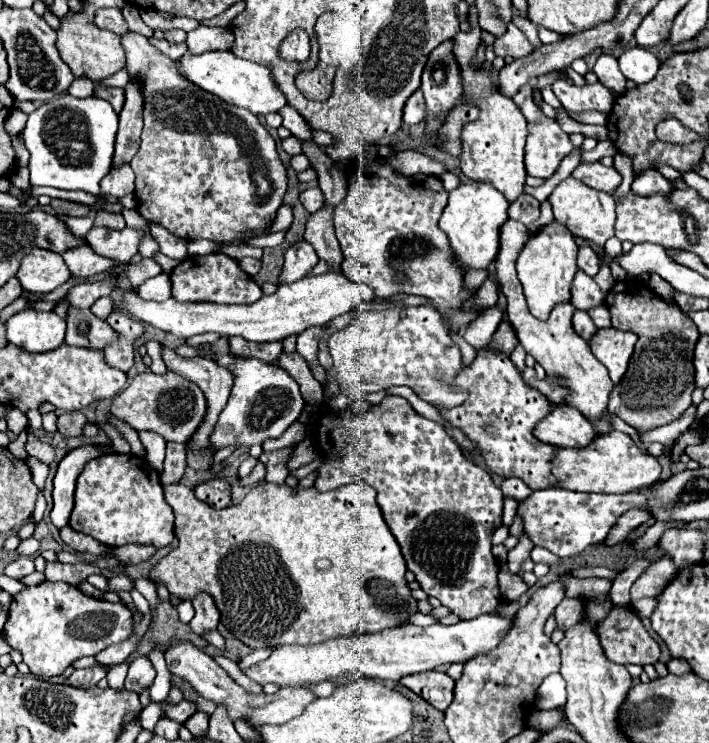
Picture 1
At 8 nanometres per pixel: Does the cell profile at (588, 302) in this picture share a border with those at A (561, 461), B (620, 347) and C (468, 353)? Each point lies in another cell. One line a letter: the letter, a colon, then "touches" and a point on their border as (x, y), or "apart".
A: apart
B: apart
C: apart

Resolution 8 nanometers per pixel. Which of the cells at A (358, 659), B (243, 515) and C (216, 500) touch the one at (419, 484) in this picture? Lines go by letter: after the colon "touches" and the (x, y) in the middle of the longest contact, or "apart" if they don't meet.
A: touches (477, 616)
B: touches (380, 510)
C: apart

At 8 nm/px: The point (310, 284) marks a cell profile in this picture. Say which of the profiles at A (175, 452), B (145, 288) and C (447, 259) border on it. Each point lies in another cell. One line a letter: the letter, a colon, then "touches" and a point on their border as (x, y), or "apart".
A: apart
B: touches (151, 300)
C: touches (358, 283)

